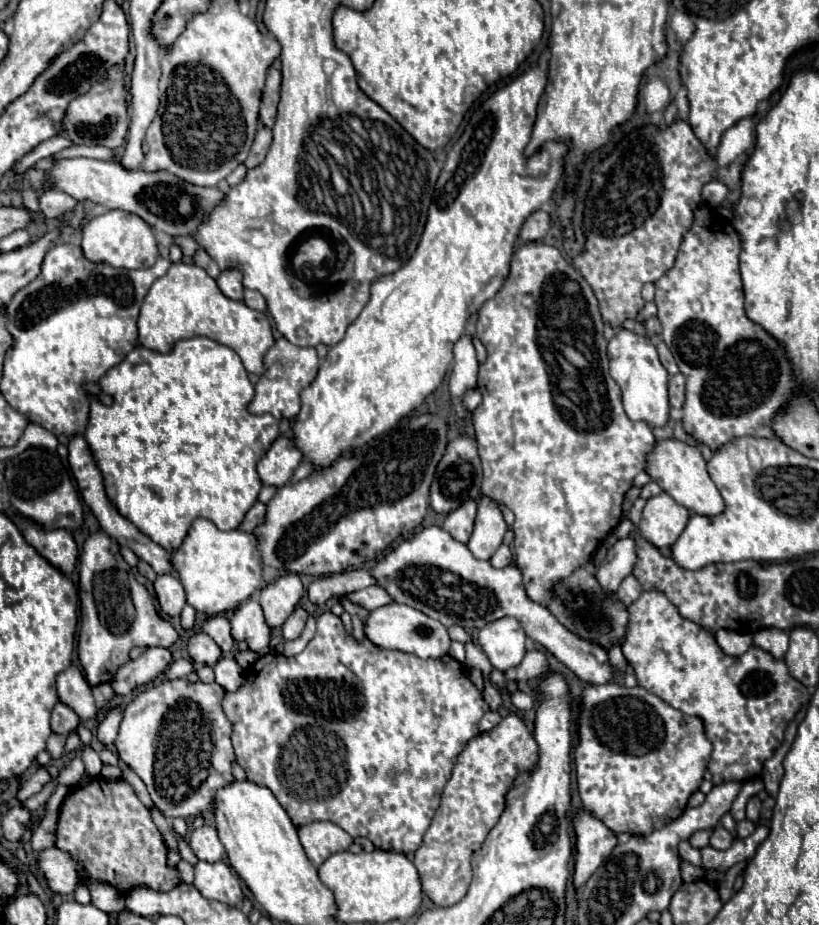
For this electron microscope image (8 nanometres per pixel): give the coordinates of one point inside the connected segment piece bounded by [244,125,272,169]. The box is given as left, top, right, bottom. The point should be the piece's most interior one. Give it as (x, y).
(263, 140)

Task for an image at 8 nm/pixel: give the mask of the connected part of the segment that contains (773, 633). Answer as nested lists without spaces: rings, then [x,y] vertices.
[[[760,629],[754,633],[754,645],[782,659],[788,649],[788,633],[782,629]]]

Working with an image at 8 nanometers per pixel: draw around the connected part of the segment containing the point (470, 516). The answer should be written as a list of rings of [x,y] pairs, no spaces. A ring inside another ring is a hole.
[[[466,501],[458,509],[450,511],[444,519],[444,529],[460,543],[468,543],[476,517],[476,501]]]

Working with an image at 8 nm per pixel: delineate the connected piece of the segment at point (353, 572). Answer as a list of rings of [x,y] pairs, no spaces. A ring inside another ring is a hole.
[[[346,569],[336,575],[314,579],[306,589],[306,597],[316,605],[324,605],[330,597],[342,597],[368,585],[374,585],[374,577],[370,577],[366,569]]]

